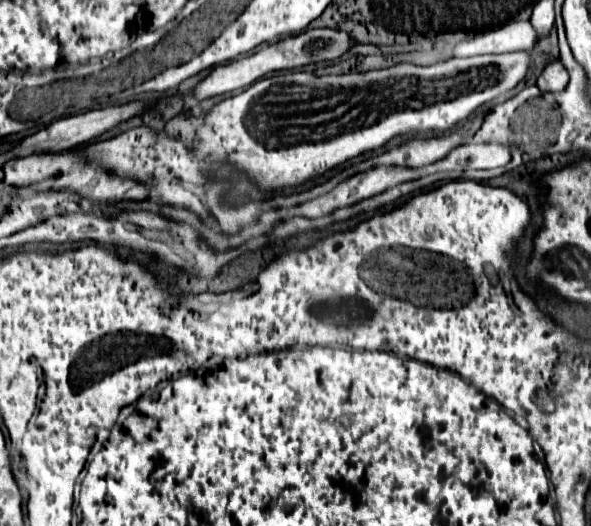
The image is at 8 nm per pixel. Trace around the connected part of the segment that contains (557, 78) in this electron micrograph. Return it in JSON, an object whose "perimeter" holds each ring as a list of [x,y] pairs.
{"perimeter":[[[553,62],[543,70],[543,74],[537,80],[537,86],[543,94],[545,92],[563,92],[567,82],[569,82],[567,70],[561,66],[561,62]]]}

